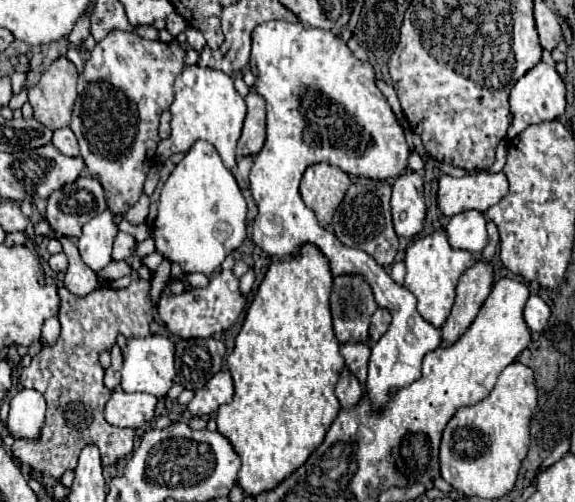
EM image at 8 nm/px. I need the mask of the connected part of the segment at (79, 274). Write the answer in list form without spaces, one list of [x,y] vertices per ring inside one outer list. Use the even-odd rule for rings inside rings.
[[[59,238],[61,244],[63,244],[63,252],[67,254],[69,258],[69,268],[65,272],[65,288],[75,294],[75,296],[87,296],[89,292],[97,290],[99,288],[99,282],[97,282],[97,274],[93,270],[89,270],[83,262],[81,262],[81,256],[77,252],[77,246],[71,244],[67,238]]]

